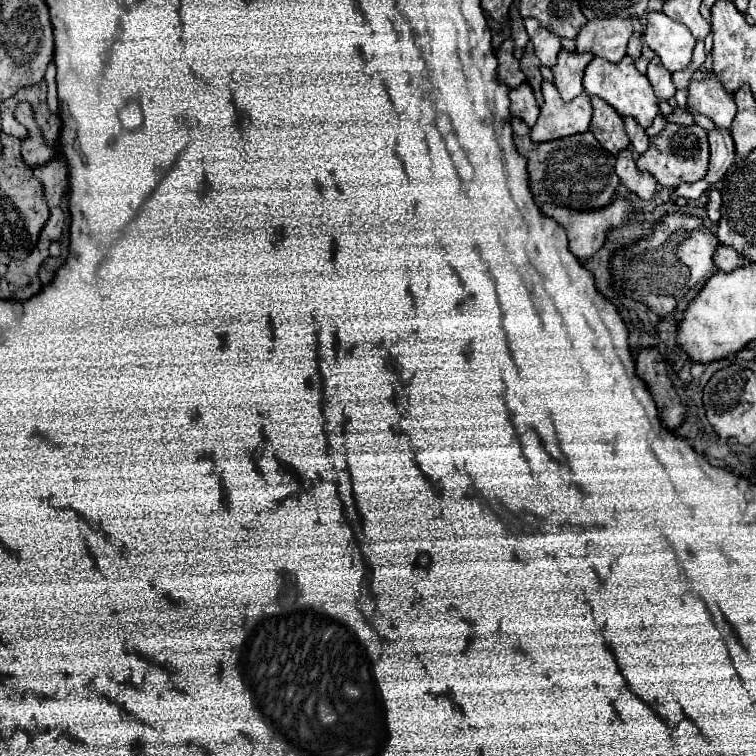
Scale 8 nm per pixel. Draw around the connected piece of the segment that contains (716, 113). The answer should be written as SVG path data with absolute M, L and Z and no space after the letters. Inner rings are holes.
M703 78L689 82L687 108L705 114L719 128L729 128L735 118L733 94L729 94L717 78Z

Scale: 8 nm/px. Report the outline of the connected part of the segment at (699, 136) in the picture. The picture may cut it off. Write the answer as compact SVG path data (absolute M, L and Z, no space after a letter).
M667 124L663 132L651 138L649 150L639 156L637 168L651 172L661 186L675 188L681 182L697 182L707 174L709 164L709 142L707 132L693 124L693 126L681 126L681 124Z

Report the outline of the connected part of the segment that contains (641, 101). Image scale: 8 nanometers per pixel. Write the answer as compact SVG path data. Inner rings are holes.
M625 56L617 64L607 62L603 58L593 58L585 70L583 88L589 96L599 96L605 102L609 102L621 116L633 116L643 128L651 126L653 118L659 114L659 106L657 106L653 88L651 88L647 76L635 68L635 62L631 56Z

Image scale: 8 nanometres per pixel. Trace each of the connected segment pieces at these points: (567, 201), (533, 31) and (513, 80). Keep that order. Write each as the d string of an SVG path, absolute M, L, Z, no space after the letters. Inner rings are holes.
M513 118L511 124L517 150L529 160L529 178L535 202L555 202L575 210L585 210L603 208L613 200L619 186L619 176L615 174L615 156L599 146L591 130L563 140L531 142L529 128L523 120Z
M531 18L525 20L525 28L531 36L535 54L541 60L541 64L553 68L557 62L557 52L561 50L561 38L557 34L551 34L551 30L541 26L541 22L533 22Z
M507 38L501 44L501 48L497 50L497 58L499 58L499 68L497 68L499 80L505 82L509 88L517 88L517 86L521 86L527 80L527 76L519 68L519 60L515 58L513 52L515 52L513 38Z

